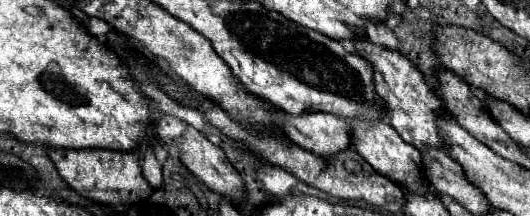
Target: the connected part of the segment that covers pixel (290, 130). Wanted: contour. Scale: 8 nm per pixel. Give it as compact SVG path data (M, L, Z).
M279 110L283 116L283 132L295 144L315 152L317 156L331 156L349 148L349 124L341 116L327 116L327 112L303 112L303 116L291 116Z

